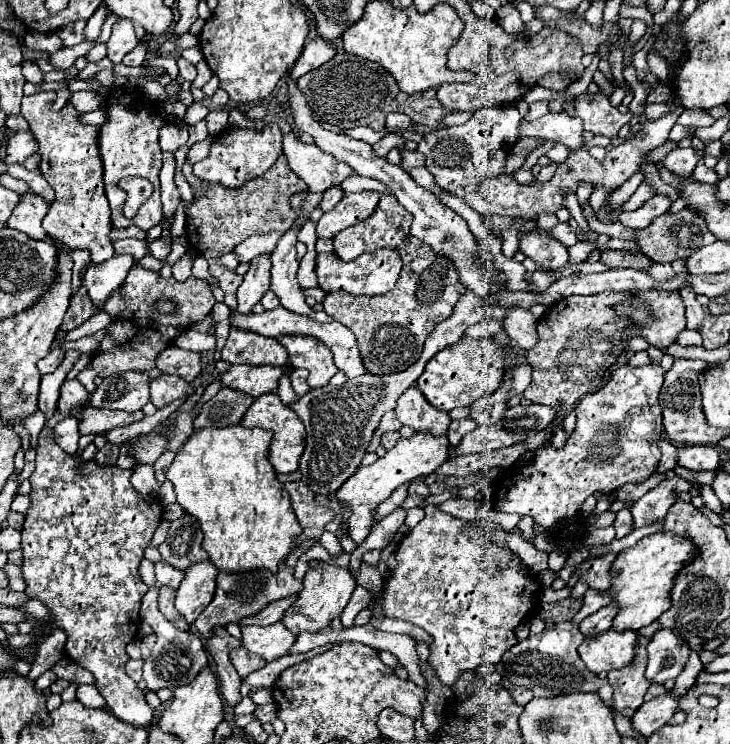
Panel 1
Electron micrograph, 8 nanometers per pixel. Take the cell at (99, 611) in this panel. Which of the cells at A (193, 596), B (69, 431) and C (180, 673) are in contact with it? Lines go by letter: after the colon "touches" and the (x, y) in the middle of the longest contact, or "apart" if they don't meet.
A: apart
B: touches (63, 449)
C: touches (140, 607)

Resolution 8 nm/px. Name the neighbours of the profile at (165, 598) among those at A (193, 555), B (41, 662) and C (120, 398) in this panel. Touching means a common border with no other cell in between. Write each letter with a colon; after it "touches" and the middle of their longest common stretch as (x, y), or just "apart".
A: apart
B: apart
C: apart

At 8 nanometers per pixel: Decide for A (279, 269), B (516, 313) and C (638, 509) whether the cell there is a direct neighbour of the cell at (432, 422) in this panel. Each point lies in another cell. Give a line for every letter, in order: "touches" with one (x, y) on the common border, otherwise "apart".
A: apart
B: apart
C: apart

